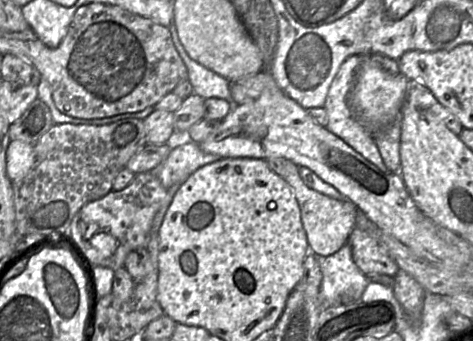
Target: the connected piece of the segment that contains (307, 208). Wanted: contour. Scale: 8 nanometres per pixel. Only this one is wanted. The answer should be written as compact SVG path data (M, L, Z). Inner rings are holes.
M289 159L286 169L280 176L295 193L310 252L329 256L339 251L347 243L351 231L356 226L356 206L349 200L336 199L308 187L300 176L300 167Z

